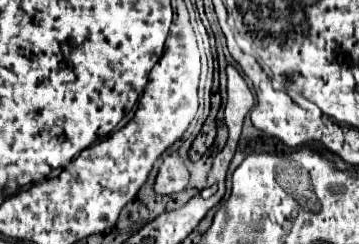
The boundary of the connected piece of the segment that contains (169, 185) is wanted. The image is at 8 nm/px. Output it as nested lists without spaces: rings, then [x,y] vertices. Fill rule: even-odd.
[[[177,153],[167,155],[159,169],[159,175],[155,181],[155,191],[163,193],[163,195],[179,193],[187,187],[187,183],[189,183],[189,171],[187,171],[183,159]]]

